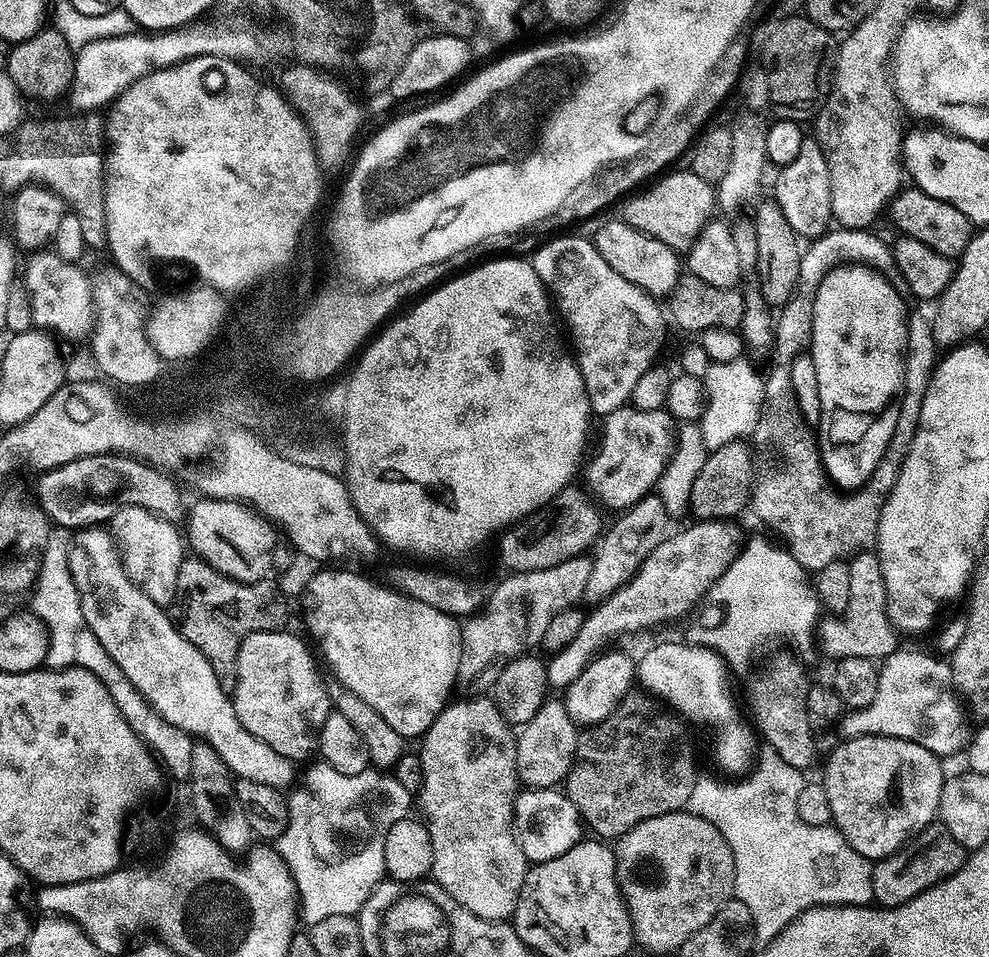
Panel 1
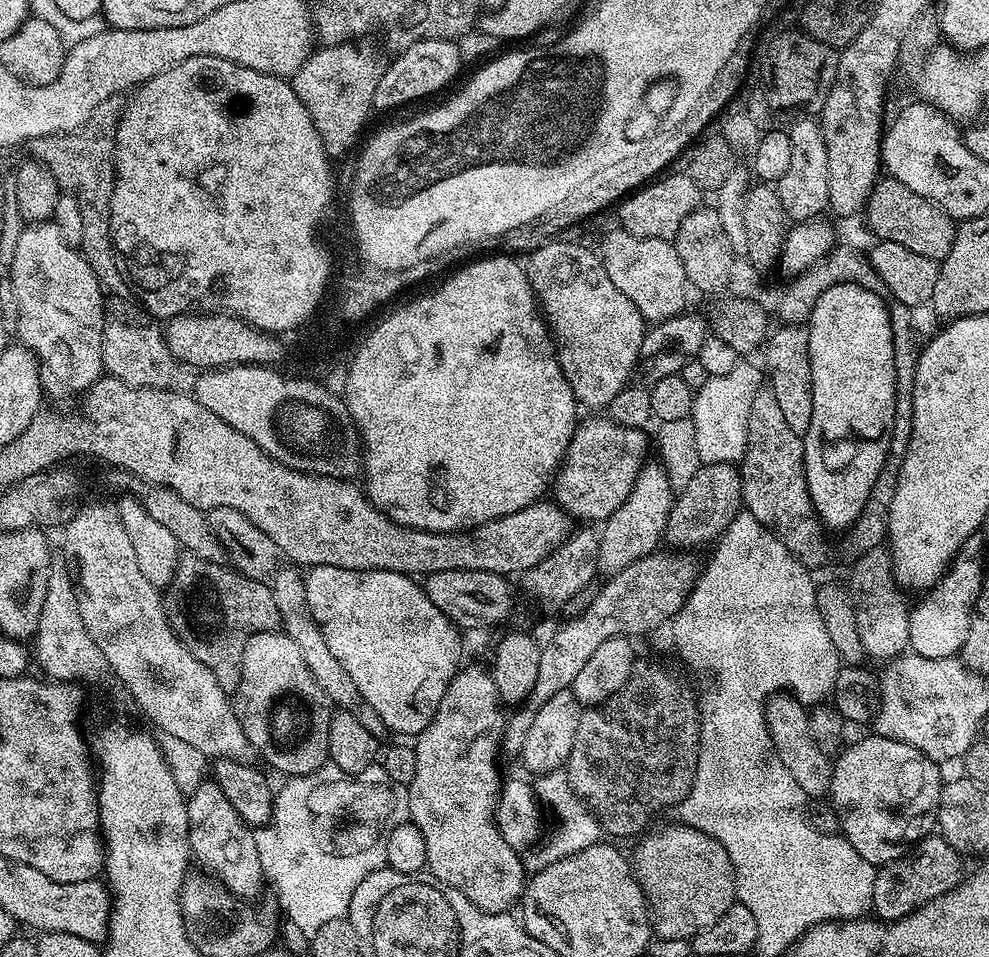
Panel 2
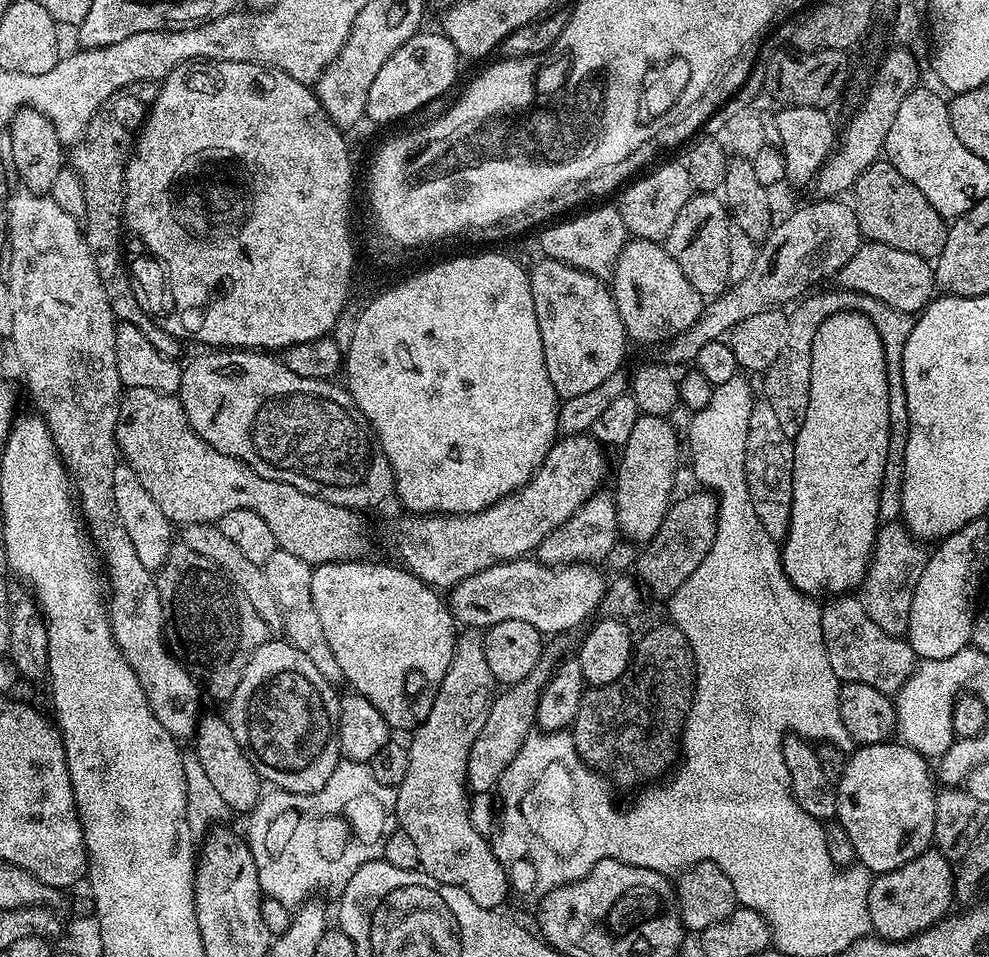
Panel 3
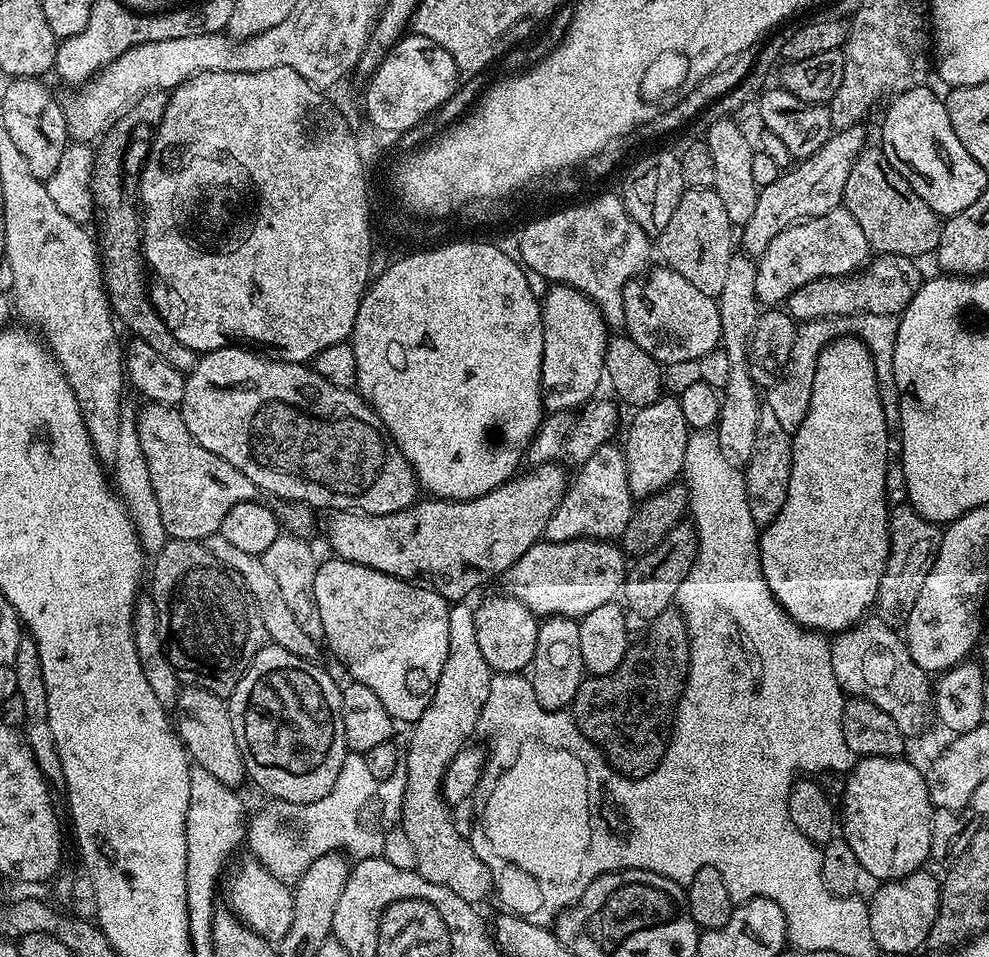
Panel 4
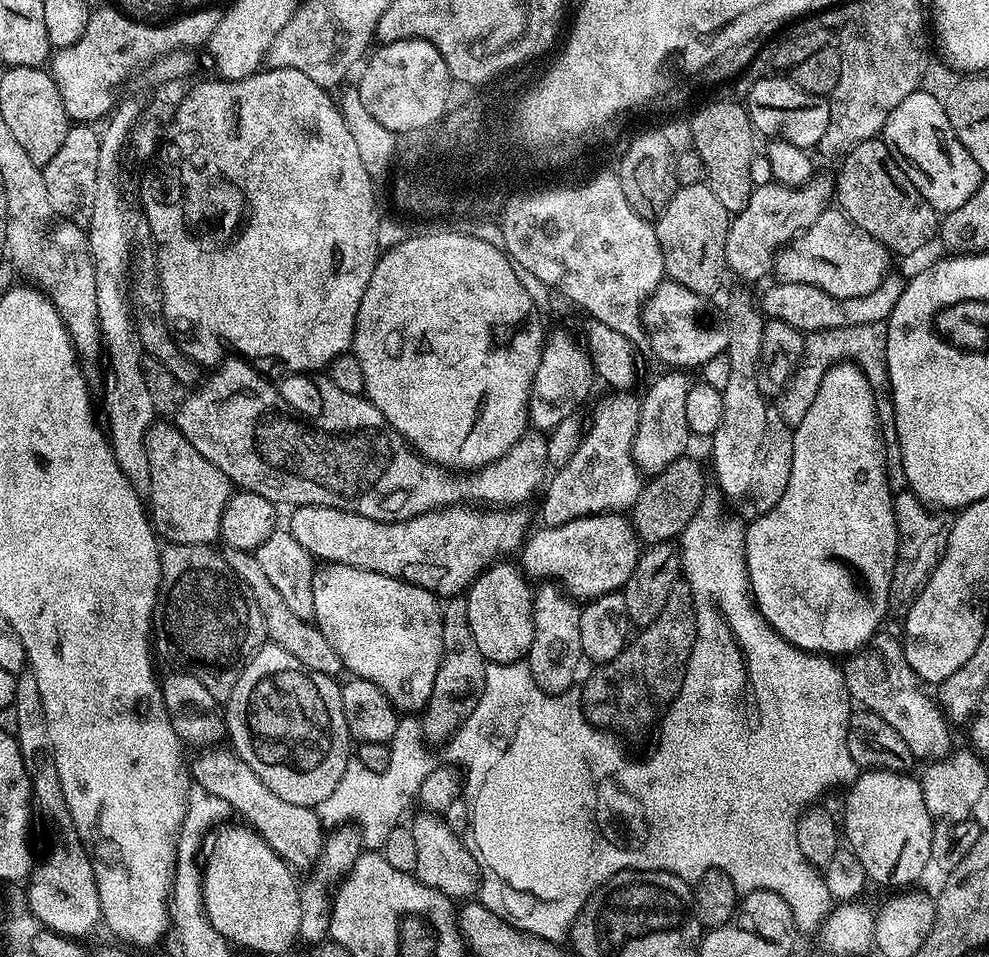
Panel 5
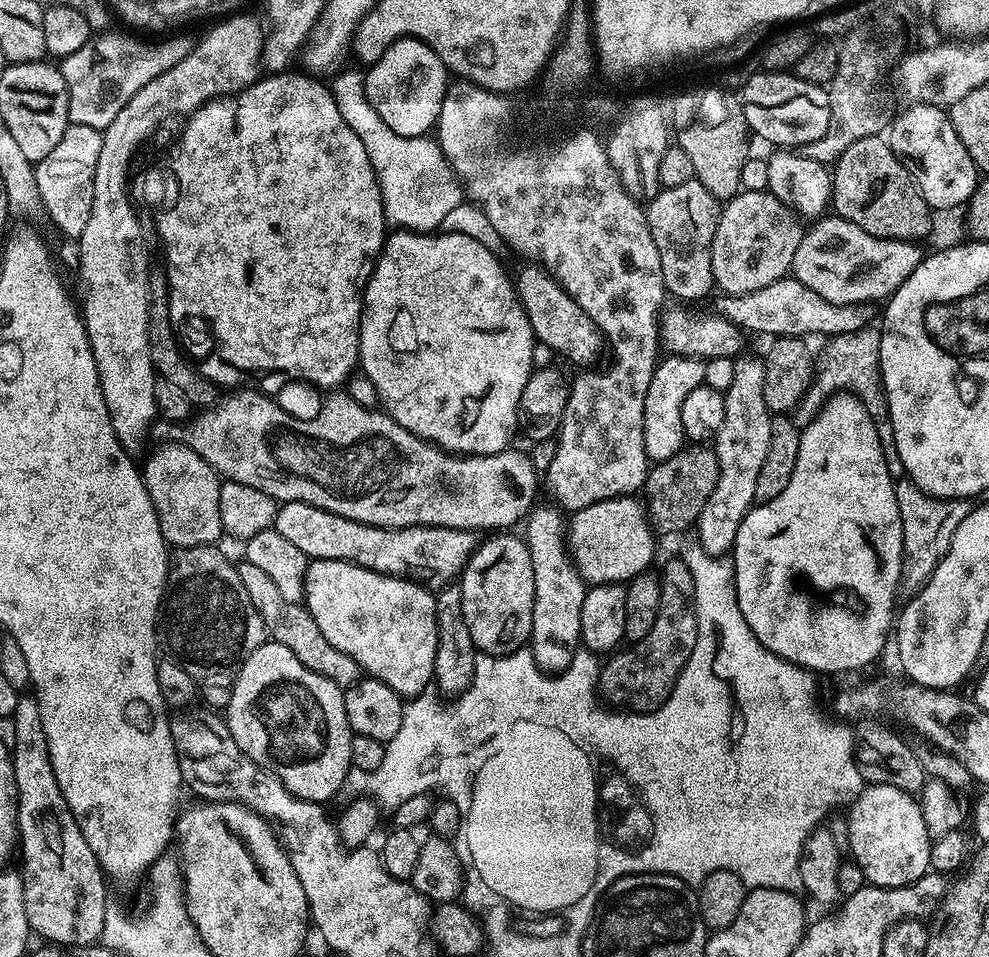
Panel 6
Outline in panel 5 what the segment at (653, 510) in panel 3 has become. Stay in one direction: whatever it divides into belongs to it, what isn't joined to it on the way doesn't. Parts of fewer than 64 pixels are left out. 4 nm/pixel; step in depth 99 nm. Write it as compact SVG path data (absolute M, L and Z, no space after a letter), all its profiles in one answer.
M664 370L664 373L640 396L638 430L632 447L636 466L644 474L655 474L666 470L676 459L689 450L690 433L686 426L686 394L690 394L693 381L684 370Z

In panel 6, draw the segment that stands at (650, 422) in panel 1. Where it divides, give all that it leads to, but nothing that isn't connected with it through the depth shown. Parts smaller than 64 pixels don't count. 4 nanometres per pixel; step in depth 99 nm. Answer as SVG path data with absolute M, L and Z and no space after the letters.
M306 502L281 503L276 509L274 527L282 538L298 546L309 561L341 560L371 572L417 582L448 582L451 576L452 579L459 577L464 563L478 543L472 532L464 532L461 528L379 528L351 520L342 514L327 512L318 506L310 506Z

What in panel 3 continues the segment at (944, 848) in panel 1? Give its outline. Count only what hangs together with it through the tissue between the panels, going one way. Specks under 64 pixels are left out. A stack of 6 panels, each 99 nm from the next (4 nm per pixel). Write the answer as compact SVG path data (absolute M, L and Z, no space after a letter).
M938 850L918 854L918 858L894 870L873 875L868 899L872 932L882 940L908 940L917 936L949 915L948 907L953 907L955 895L953 861Z

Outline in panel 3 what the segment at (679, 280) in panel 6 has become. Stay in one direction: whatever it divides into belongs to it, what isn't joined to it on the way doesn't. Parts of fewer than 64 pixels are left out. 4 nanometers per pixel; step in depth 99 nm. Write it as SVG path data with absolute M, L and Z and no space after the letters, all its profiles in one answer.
M693 194L682 206L670 234L662 241L670 258L678 262L686 282L705 298L719 296L729 287L730 274L730 213L721 197L716 194Z

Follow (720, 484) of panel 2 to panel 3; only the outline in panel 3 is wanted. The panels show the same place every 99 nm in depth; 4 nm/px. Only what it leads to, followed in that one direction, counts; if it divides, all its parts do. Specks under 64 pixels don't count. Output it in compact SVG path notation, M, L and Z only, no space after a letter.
M706 490L680 497L669 507L662 526L654 538L645 545L637 557L636 571L641 585L656 598L669 599L682 584L698 568L698 565L710 546L713 545L717 528L719 501L713 493Z

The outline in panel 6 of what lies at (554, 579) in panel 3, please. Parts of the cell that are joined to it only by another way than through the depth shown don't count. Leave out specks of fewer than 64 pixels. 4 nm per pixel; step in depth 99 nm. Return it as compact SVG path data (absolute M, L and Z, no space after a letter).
M635 495L615 496L602 502L594 502L594 506L586 506L570 516L570 551L576 562L576 568L589 585L624 584L647 573L652 567L652 559L656 556L657 533L649 521L647 507L636 501Z

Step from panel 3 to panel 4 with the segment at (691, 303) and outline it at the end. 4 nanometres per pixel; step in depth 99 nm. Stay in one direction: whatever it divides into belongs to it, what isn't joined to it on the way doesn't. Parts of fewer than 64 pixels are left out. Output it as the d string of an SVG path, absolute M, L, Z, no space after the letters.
M667 266L653 267L624 287L623 331L661 365L695 362L720 344L720 311L716 300L702 294L682 274Z

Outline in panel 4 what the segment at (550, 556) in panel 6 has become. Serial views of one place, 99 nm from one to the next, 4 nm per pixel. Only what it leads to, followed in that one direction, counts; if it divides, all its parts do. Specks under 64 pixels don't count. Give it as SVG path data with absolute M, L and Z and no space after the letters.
M550 616L539 621L536 653L530 665L532 689L546 710L567 709L578 694L578 686L586 679L582 650L578 646L579 623L570 616Z

